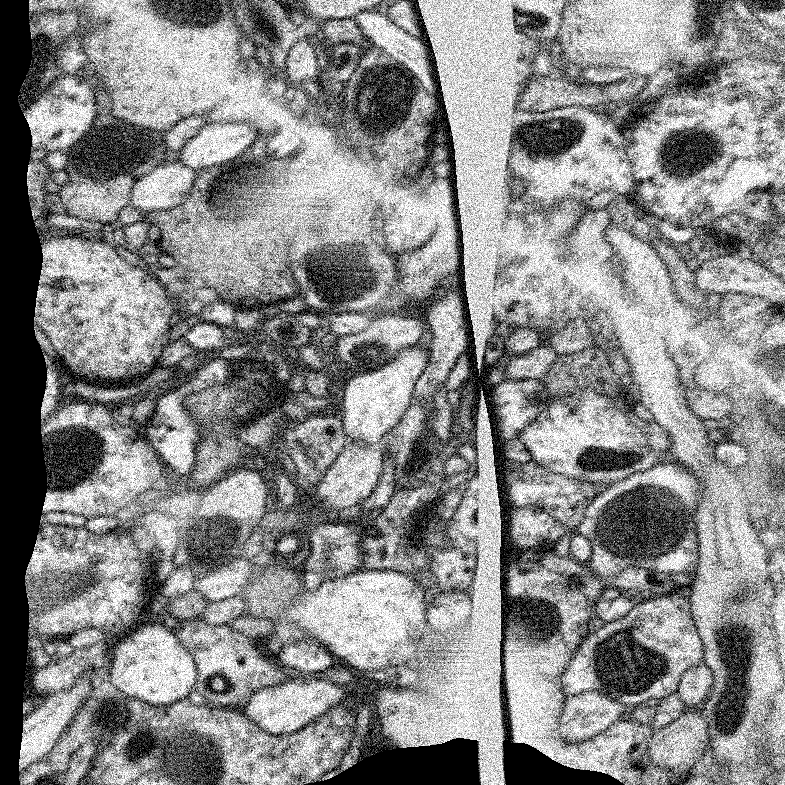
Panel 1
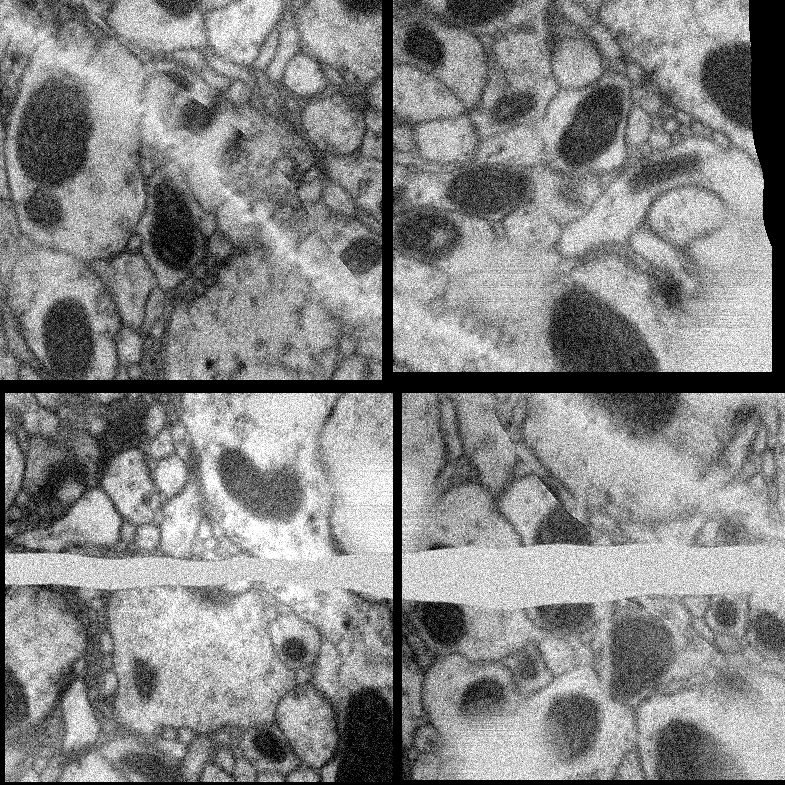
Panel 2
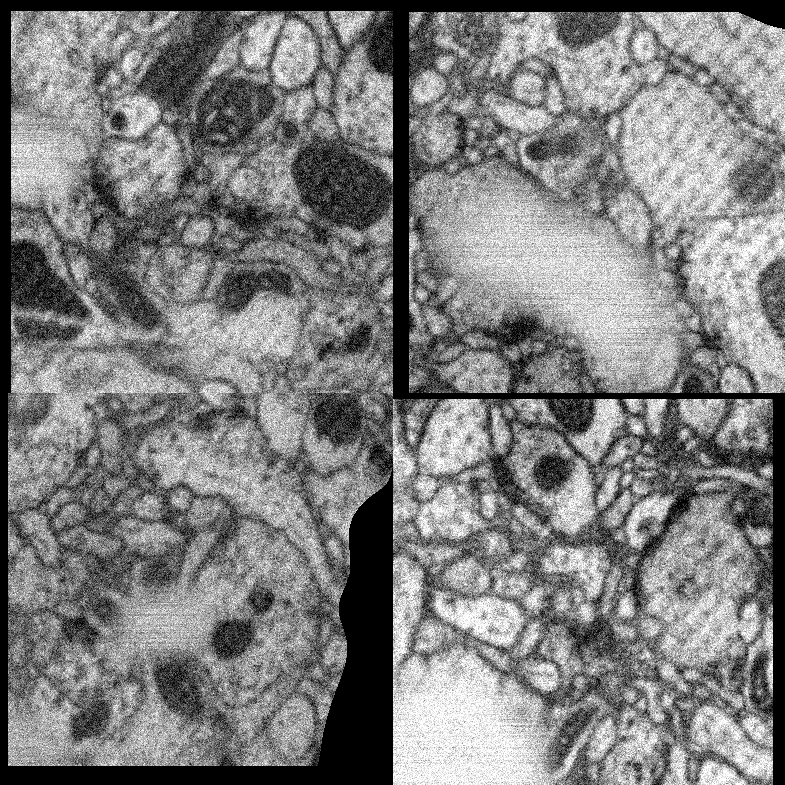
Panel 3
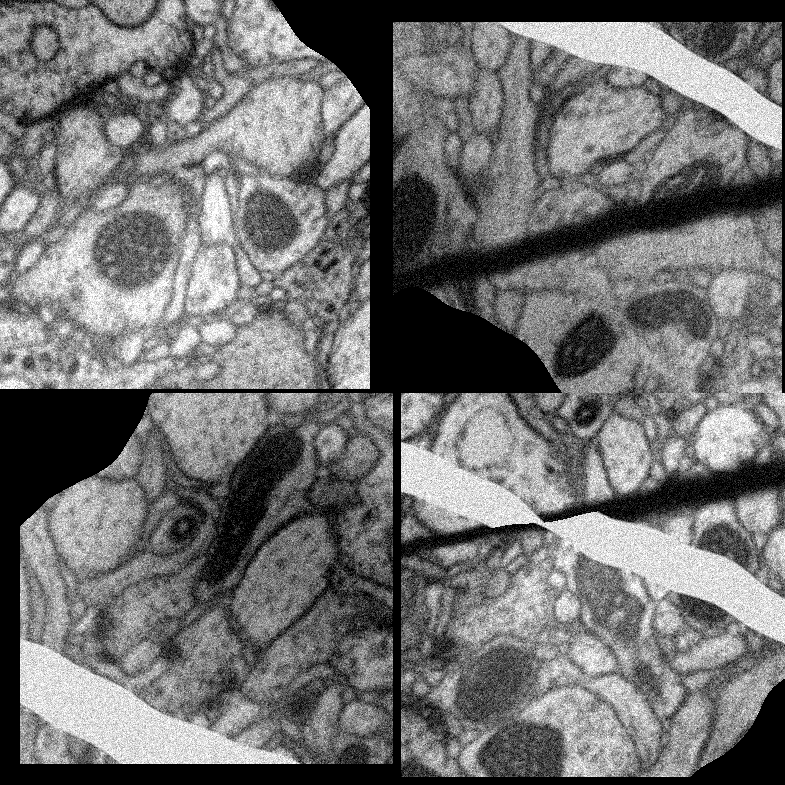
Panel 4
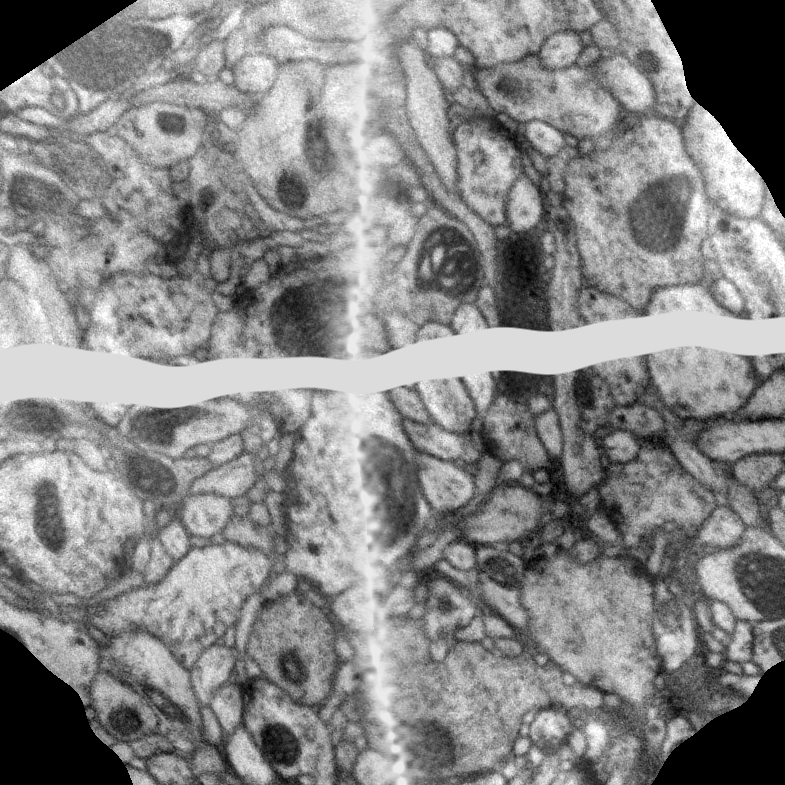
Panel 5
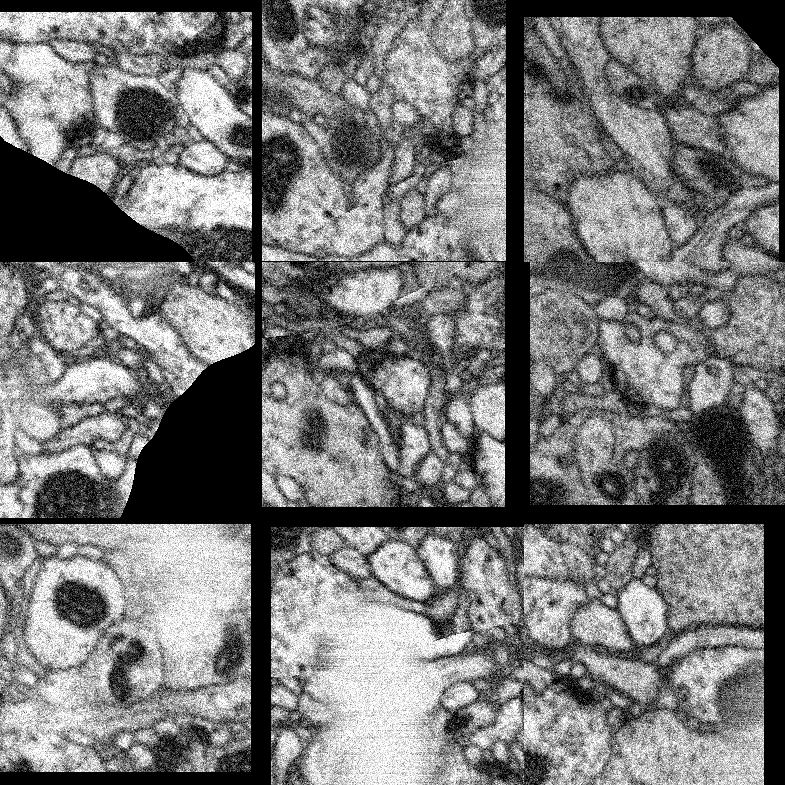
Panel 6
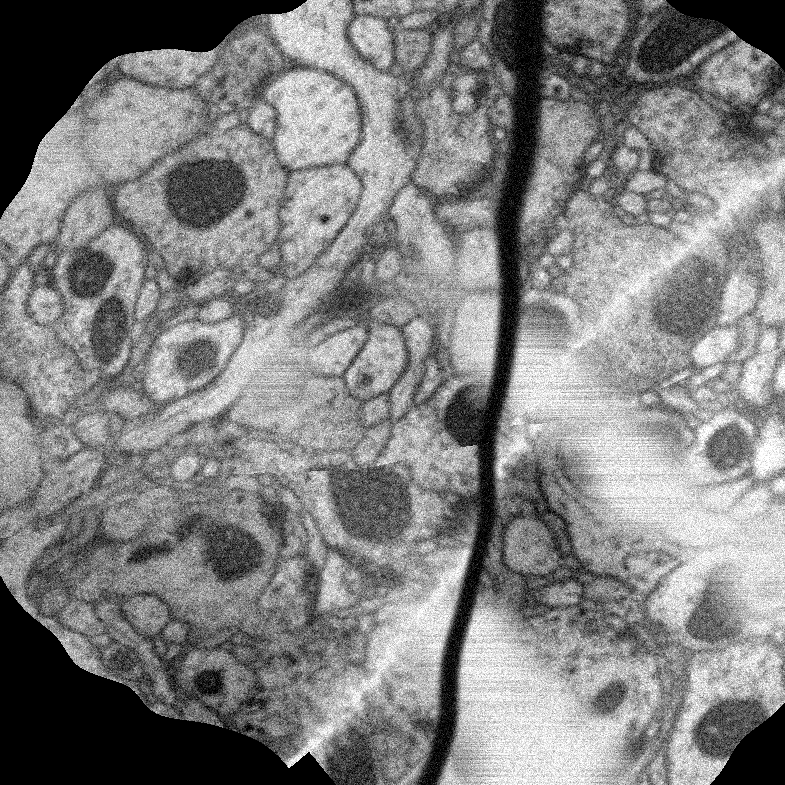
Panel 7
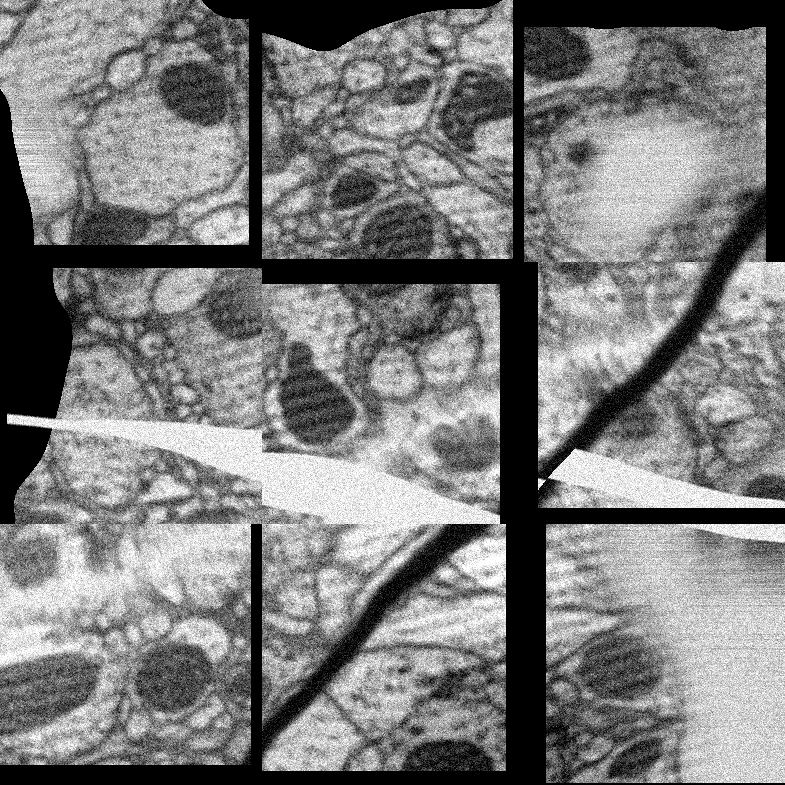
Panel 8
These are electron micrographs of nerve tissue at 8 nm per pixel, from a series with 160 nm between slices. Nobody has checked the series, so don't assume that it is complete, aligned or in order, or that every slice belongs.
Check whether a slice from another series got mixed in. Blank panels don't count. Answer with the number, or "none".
2

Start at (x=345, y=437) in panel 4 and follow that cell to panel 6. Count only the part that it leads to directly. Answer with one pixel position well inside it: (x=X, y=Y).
(x=682, y=226)

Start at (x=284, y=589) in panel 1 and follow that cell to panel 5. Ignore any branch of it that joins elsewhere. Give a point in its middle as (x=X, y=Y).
(x=754, y=471)

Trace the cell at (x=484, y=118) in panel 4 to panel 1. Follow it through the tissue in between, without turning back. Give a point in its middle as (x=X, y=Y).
(x=696, y=683)

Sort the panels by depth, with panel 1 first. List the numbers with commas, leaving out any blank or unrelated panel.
1, 8, 7, 5, 3, 6, 4

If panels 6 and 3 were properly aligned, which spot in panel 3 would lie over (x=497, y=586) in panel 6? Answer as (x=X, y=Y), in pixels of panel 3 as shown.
(x=624, y=749)

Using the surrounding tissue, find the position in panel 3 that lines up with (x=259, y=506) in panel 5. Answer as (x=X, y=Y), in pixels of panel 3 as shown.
(x=91, y=483)

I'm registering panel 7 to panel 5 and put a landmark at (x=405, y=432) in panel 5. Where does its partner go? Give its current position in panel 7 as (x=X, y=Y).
(x=430, y=401)

